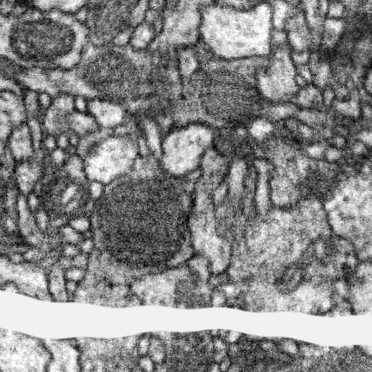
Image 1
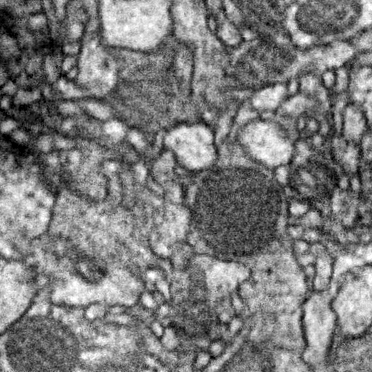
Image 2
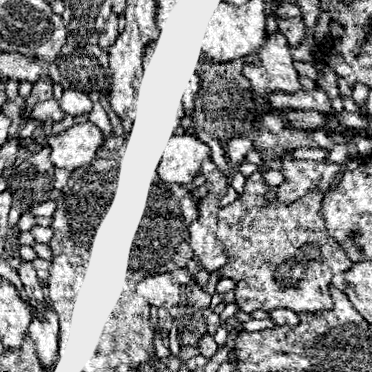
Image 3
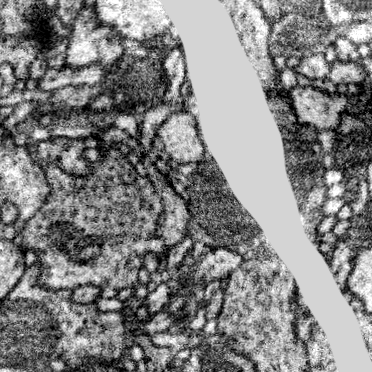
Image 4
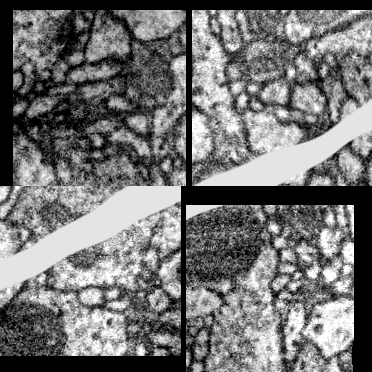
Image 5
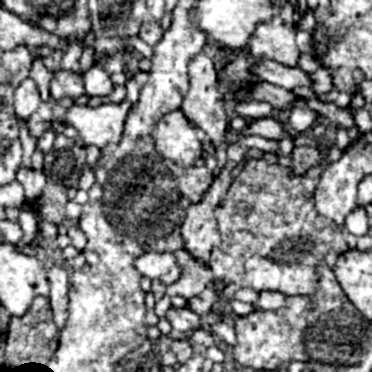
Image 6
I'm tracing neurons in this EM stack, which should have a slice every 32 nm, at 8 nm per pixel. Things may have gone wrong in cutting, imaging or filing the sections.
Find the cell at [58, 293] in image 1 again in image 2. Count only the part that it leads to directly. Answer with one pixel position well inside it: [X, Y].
[324, 266]

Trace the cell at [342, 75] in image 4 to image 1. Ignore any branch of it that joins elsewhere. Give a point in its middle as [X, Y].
[82, 124]

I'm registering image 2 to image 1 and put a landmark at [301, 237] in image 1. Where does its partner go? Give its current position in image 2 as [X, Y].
[78, 232]

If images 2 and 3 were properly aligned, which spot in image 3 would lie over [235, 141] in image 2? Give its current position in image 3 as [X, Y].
[110, 142]

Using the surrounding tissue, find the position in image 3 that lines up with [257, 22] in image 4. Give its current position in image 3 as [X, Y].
[119, 53]

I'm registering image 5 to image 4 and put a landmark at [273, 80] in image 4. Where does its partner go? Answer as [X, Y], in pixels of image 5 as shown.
[225, 107]

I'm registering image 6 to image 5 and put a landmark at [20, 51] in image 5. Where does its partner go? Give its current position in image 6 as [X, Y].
[367, 55]

